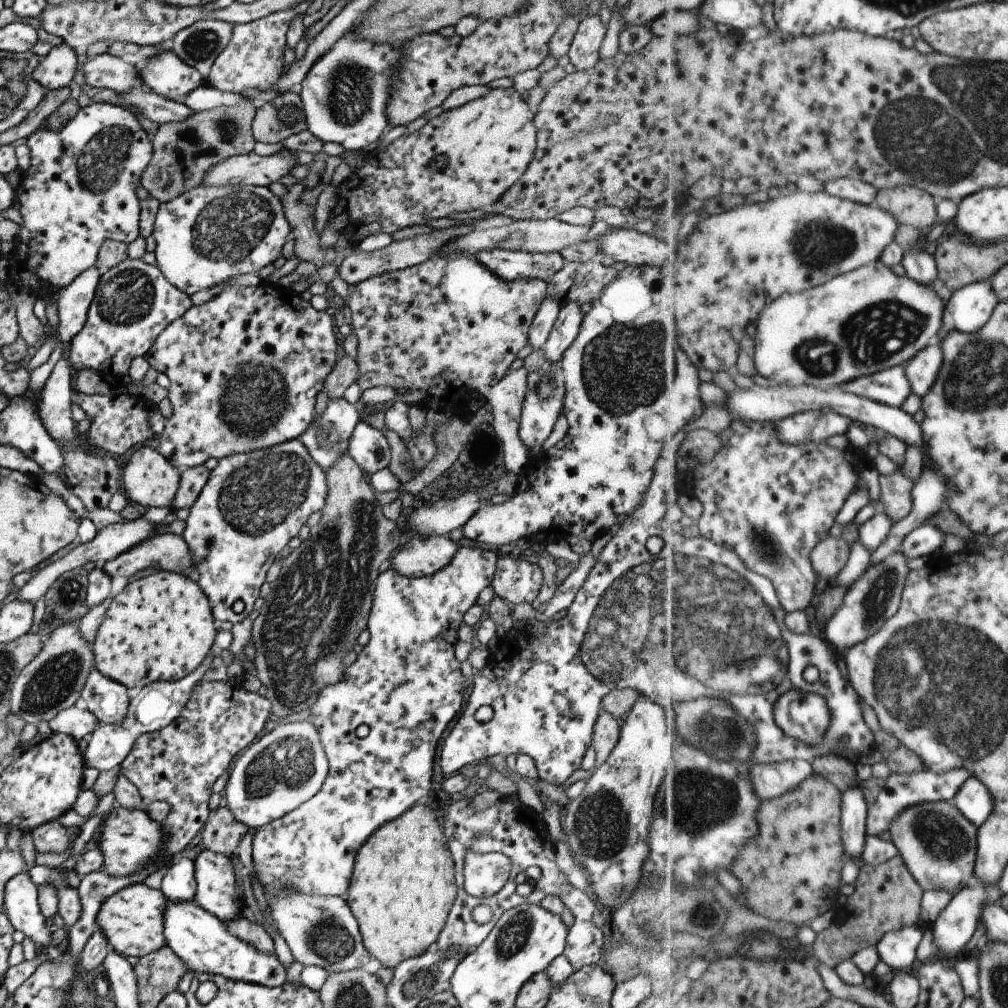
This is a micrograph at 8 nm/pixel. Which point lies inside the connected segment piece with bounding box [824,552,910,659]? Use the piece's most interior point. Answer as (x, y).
(876, 596)

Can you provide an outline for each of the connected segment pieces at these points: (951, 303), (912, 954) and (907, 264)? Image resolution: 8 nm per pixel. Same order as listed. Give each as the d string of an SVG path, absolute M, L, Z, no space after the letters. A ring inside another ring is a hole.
M991 280L979 281L952 293L947 302L947 310L952 315L955 328L974 333L991 318L1000 302Z
M905 927L889 931L880 940L877 948L881 960L892 972L911 970L913 962L917 961L917 948L923 940L925 928Z
M911 247L904 254L902 266L905 274L918 283L929 285L938 276L938 264L934 255L919 247Z

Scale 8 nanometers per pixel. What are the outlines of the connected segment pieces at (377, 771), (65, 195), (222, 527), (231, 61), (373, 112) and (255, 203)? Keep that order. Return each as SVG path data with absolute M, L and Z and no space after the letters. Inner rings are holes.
M459 547L457 548L456 553L453 553L452 559L449 561L449 564L446 564L443 568L441 568L441 570L438 570L437 572L430 574L429 576L407 578L398 575L396 572L393 572L390 568L388 568L383 573L379 573L377 575L372 592L372 603L366 620L365 629L367 629L367 632L369 632L369 640L367 644L365 644L365 646L361 648L361 651L358 654L356 654L356 658L354 662L351 663L350 666L344 668L342 679L339 682L336 682L335 684L323 687L318 692L317 698L313 701L313 704L308 708L309 716L306 718L306 720L309 721L315 727L315 730L317 730L319 742L321 743L328 764L328 771L327 771L327 776L325 777L325 781L323 781L323 784L320 786L320 789L310 798L310 800L306 800L305 802L302 802L297 808L290 810L288 813L285 813L283 816L273 819L271 822L268 822L267 824L264 824L263 826L260 826L259 828L256 828L254 830L255 834L252 840L252 849L251 849L251 858L252 858L251 868L253 870L253 874L255 875L255 880L257 880L259 886L262 886L262 888L264 889L265 899L267 897L272 896L273 888L275 888L277 891L279 891L280 889L282 889L283 891L299 890L305 894L315 895L319 897L344 897L351 878L352 864L354 861L355 853L357 852L359 846L363 844L363 841L367 839L368 836L371 835L376 828L379 828L384 822L396 819L397 816L399 816L404 810L407 810L410 806L413 806L415 803L423 801L425 799L425 797L427 796L427 792L429 792L429 789L432 787L429 783L431 782L431 768L433 768L433 756L435 756L435 746L437 746L437 740L439 740L439 736L443 734L443 730L445 730L445 726L447 726L447 722L451 722L451 720L453 720L453 716L457 716L459 714L459 710L462 709L468 691L463 687L463 676L459 671L459 662L454 657L454 646L458 641L457 630L459 630L459 626L461 626L461 622L463 622L462 621L463 614L465 614L465 612L467 612L467 609L474 604L477 595L479 594L479 592L481 592L481 589L485 588L487 585L490 584L490 580L492 579L494 573L496 558L497 558L497 552L492 553L491 551L481 551L478 548L476 549L471 547ZM359 724L367 724L368 726L368 734L363 738L355 737L355 728L357 728Z
M92 103L86 107L80 108L77 114L64 127L57 132L53 132L45 127L37 129L33 134L30 134L23 143L27 146L30 152L30 163L26 170L21 172L21 183L15 189L15 205L18 207L19 214L23 218L23 223L19 225L19 232L15 240L12 252L8 255L9 278L13 278L15 282L21 282L27 290L31 287L40 285L43 282L45 286L55 286L55 288L63 288L72 280L80 275L86 268L94 266L99 245L107 239L117 241L128 245L133 242L138 236L138 220L139 220L139 200L135 197L134 187L138 184L140 174L143 172L145 165L149 162L152 155L152 144L147 137L147 134L141 129L139 122L135 116L126 108L112 105L109 103Z
M298 438L275 444L268 449L237 453L217 459L216 466L209 471L195 502L188 508L186 527L181 535L196 568L195 581L207 597L212 616L217 621L227 620L235 624L247 617L253 609L259 586L265 582L265 572L273 564L275 555L296 536L312 512L321 510L326 492L324 469L309 456ZM235 600L241 600L244 604L243 610L239 613L231 609Z
M302 1L289 11L269 13L267 16L246 23L233 25L227 46L217 55L210 66L207 84L222 93L238 93L246 88L257 88L265 91L273 87L282 71L282 52L286 46L285 31L289 21L309 6L308 1Z
M353 24L329 52L311 65L296 89L302 100L306 129L323 143L339 144L345 152L365 148L381 138L383 128L388 125L384 108L390 98L390 78L396 73L401 55L400 46L363 41Z
M200 184L158 206L151 231L156 244L155 266L169 284L189 297L193 292L209 288L225 278L239 274L255 274L263 266L272 264L281 254L281 247L285 244L289 231L279 198L267 187L246 185L203 187Z

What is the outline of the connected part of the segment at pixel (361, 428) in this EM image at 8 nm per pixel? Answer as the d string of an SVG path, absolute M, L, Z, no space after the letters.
M359 421L348 438L346 451L355 464L372 475L388 466L390 448L382 430Z

